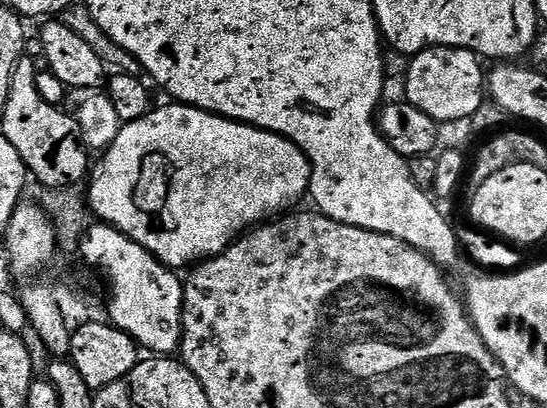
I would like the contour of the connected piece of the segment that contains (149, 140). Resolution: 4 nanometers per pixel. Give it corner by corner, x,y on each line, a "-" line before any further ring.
170,105
152,109
143,118
123,124
111,146
102,151
103,159
96,166
94,163
86,187
90,213
100,223
117,227
141,244
163,265
190,267
200,260
214,258
248,228
282,215
291,208
286,206
308,193
311,162
289,139
195,106

